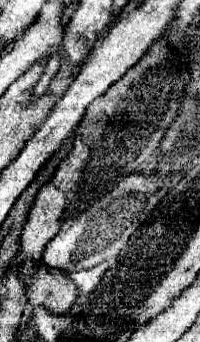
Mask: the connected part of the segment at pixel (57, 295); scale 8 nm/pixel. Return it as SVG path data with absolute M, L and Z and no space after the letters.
M26 261L20 267L20 279L28 287L26 297L32 307L44 307L52 315L64 315L76 305L78 285L62 271Z

